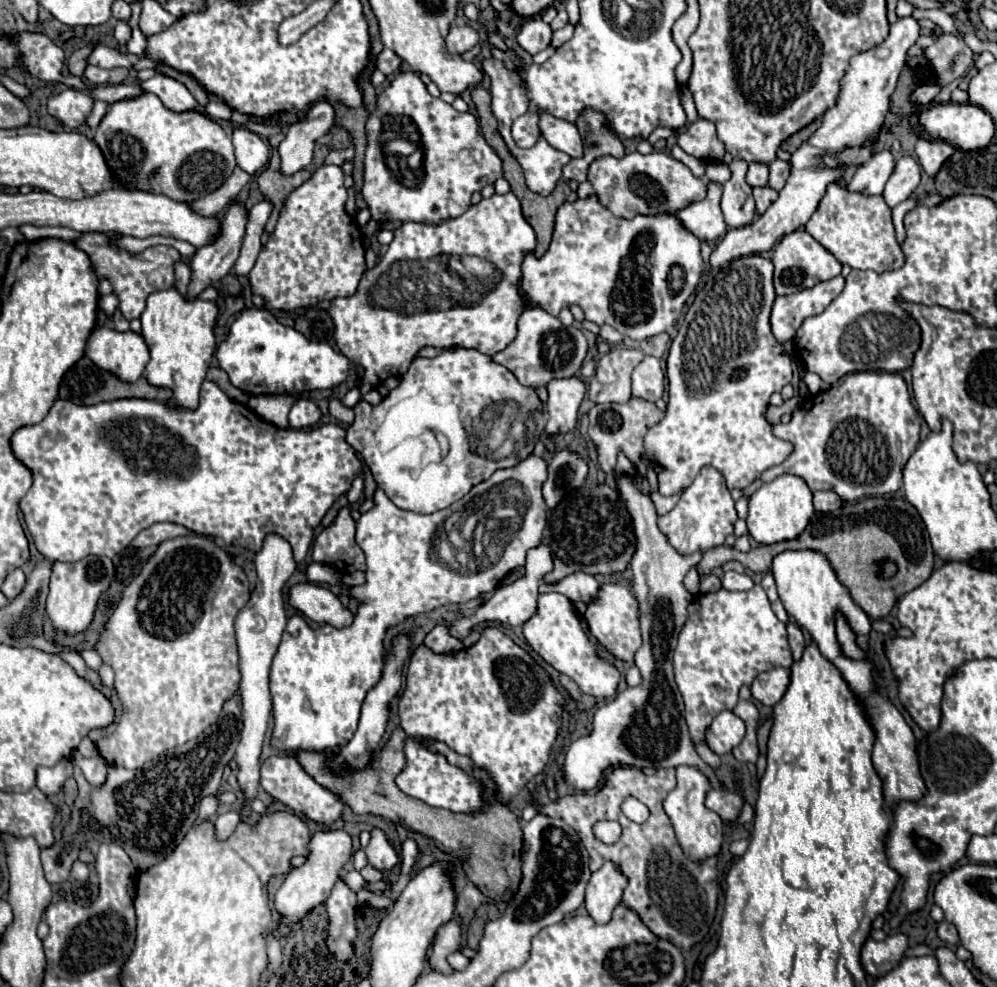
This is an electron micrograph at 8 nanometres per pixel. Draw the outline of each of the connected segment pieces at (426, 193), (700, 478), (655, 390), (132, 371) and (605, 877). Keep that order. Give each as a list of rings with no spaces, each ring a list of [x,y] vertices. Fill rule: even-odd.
[[[399,72],[389,88],[383,90],[383,94],[377,98],[377,110],[367,120],[367,150],[365,150],[365,186],[363,186],[363,198],[369,206],[371,218],[375,222],[387,222],[387,220],[401,220],[401,222],[419,222],[419,224],[443,224],[451,218],[461,216],[471,206],[473,192],[481,192],[483,186],[493,184],[497,178],[503,176],[501,160],[489,148],[485,142],[479,122],[469,112],[457,112],[451,104],[445,104],[439,98],[433,98],[425,84],[421,82],[419,74],[415,72]],[[405,124],[413,124],[419,142],[415,144],[417,150],[421,150],[421,166],[419,168],[407,168],[405,162],[397,162],[401,156],[389,156],[387,144],[391,140],[409,140],[409,136],[403,132]]]
[[[711,466],[701,468],[691,486],[683,492],[677,506],[659,518],[659,530],[671,540],[673,548],[681,554],[705,552],[709,548],[725,544],[725,538],[733,534],[733,524],[737,520],[735,502],[731,498],[729,488],[725,486],[725,478]]]
[[[645,356],[643,362],[633,370],[633,396],[657,402],[665,390],[665,372],[661,362],[653,356]]]
[[[97,328],[87,340],[85,356],[115,374],[123,382],[137,382],[149,362],[149,348],[143,336],[135,332],[117,332],[113,328]]]
[[[605,862],[591,874],[585,892],[585,908],[597,924],[607,924],[611,920],[611,912],[621,902],[625,886],[627,880],[621,872],[617,872],[613,862]]]

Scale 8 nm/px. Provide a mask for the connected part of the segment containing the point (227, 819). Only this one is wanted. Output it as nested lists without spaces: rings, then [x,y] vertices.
[[[225,812],[221,816],[215,818],[215,836],[217,840],[227,840],[233,830],[237,828],[239,820],[237,820],[237,812]]]

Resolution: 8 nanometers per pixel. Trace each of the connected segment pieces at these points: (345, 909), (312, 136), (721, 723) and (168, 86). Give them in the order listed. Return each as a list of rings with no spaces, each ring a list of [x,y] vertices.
[[[337,882],[329,900],[325,902],[329,926],[327,926],[327,946],[329,952],[339,962],[349,962],[355,956],[355,892],[345,886],[343,882]]]
[[[317,102],[315,106],[311,106],[303,122],[297,122],[287,130],[285,140],[279,144],[281,154],[279,172],[283,176],[295,174],[311,164],[313,142],[333,128],[333,118],[335,118],[333,106],[329,102]]]
[[[719,712],[705,732],[705,742],[715,754],[731,752],[745,736],[745,724],[733,712]]]
[[[157,74],[157,76],[149,78],[147,82],[143,82],[141,86],[143,86],[147,92],[157,94],[157,96],[163,100],[163,104],[165,104],[169,110],[173,110],[173,112],[189,112],[189,110],[193,110],[193,112],[199,112],[199,114],[209,116],[209,114],[205,112],[205,108],[189,94],[189,90],[187,90],[181,82],[177,82],[177,80],[169,78],[169,76]]]

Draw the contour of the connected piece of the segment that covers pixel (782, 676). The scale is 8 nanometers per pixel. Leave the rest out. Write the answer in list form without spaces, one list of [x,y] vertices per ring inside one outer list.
[[[775,668],[769,672],[761,672],[751,684],[751,694],[765,706],[773,706],[783,698],[789,682],[791,682],[789,668]]]

